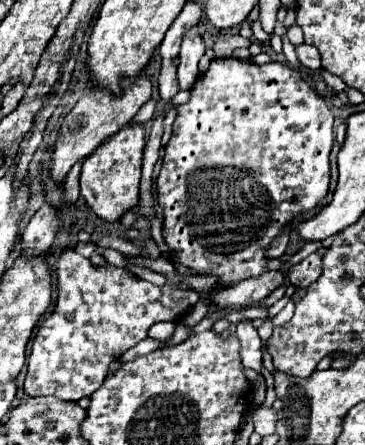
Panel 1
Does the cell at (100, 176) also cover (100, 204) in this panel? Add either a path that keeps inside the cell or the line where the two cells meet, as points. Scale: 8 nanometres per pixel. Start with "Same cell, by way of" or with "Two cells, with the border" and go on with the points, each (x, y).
Same cell, by way of (105, 185)

